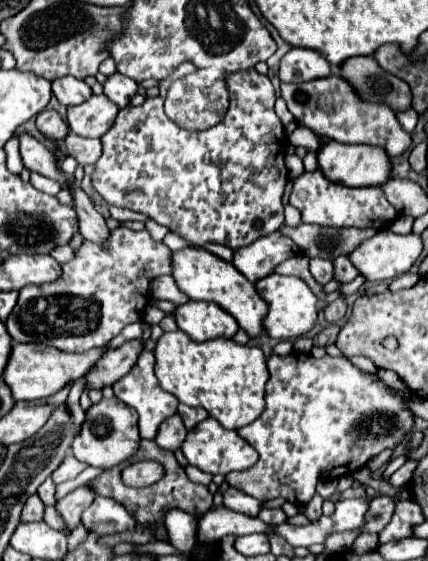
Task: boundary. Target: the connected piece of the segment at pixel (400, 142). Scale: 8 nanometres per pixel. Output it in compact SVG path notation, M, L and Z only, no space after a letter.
M339 74L303 84L281 84L281 98L287 102L287 108L295 116L295 122L309 126L319 136L339 142L379 146L389 154L389 158L401 156L411 146L411 134L403 130L397 114L389 106L361 100L355 88Z

